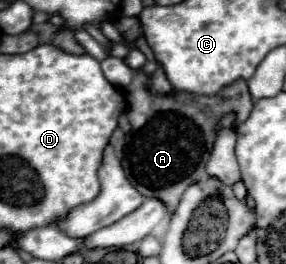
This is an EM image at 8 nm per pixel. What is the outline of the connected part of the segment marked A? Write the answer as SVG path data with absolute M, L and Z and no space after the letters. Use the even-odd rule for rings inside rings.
M137 70L133 82L125 88L125 96L129 102L131 132L127 134L123 170L129 182L143 196L155 196L167 206L175 208L187 186L207 176L205 166L211 156L215 126L221 112L237 112L237 124L241 124L249 118L255 102L247 90L247 80L235 80L231 86L225 86L215 96L195 96L189 92L179 92L167 98L159 98L151 96L147 88L149 78L141 70Z

